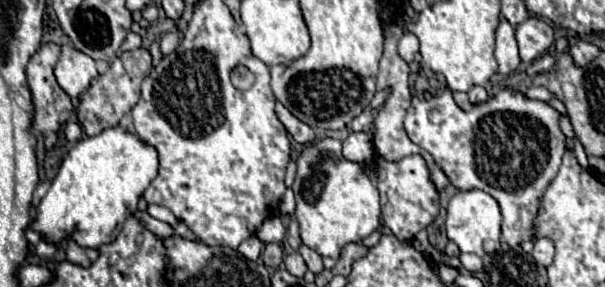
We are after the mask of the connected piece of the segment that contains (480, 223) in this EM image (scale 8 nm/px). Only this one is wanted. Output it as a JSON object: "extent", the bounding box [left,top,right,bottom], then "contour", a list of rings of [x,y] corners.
{"extent":[446,189,502,257],"contour":[[[472,189],[472,191],[460,191],[450,199],[446,215],[446,233],[448,239],[454,241],[462,253],[474,253],[478,257],[484,257],[498,251],[502,235],[500,227],[502,227],[502,213],[498,201],[492,195]]]}

